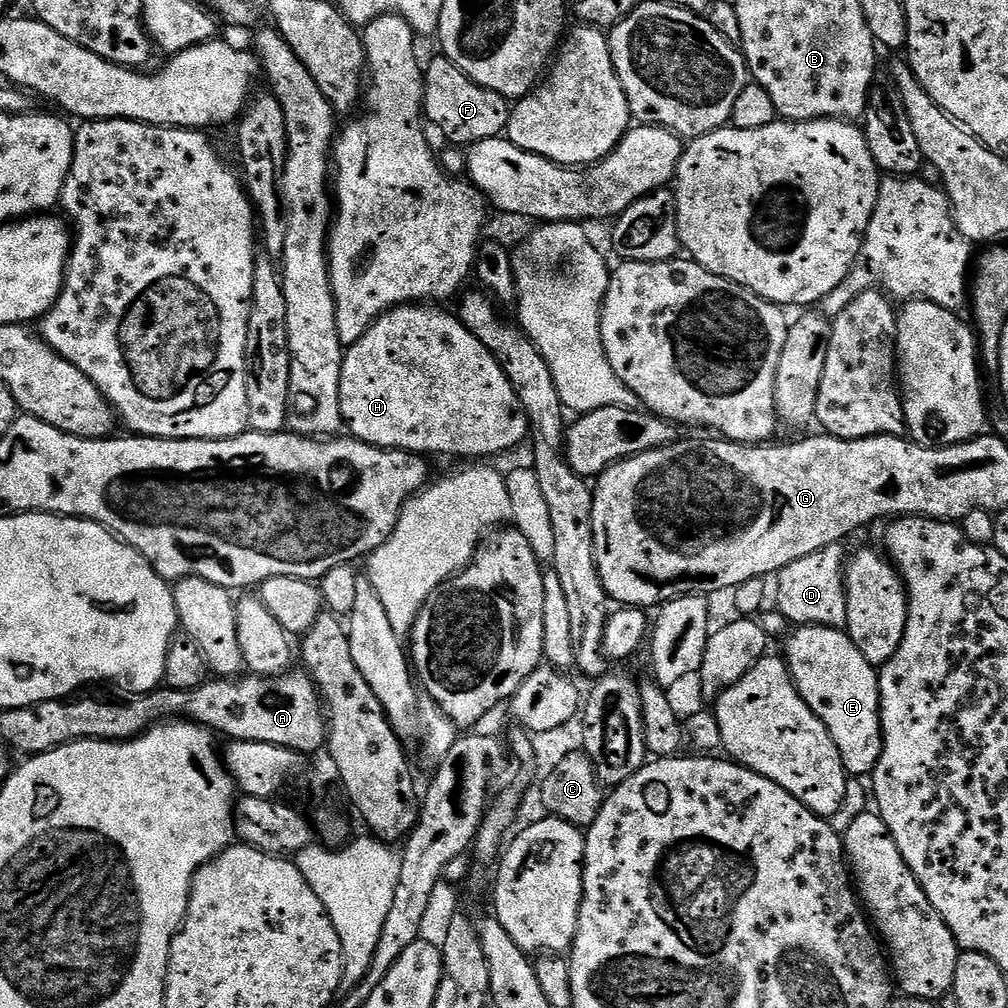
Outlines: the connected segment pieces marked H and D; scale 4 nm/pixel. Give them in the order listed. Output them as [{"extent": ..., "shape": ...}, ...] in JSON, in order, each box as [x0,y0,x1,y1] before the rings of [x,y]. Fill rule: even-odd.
[{"extent":[340,302,530,456],"shape":[[[428,302],[419,304],[401,304],[398,308],[391,308],[389,312],[378,317],[358,342],[354,342],[346,348],[344,361],[342,362],[342,374],[340,375],[340,418],[346,425],[347,431],[353,437],[367,444],[373,444],[379,448],[396,448],[400,452],[414,452],[417,454],[427,454],[432,456],[496,456],[499,452],[508,452],[511,448],[516,448],[520,443],[527,441],[530,436],[530,425],[528,415],[522,410],[502,366],[466,330],[466,326],[460,321],[459,315],[443,312],[443,307],[433,306]]]},{"extent":[774,543,850,629],"shape":[[[843,543],[831,544],[830,546],[822,546],[822,550],[814,550],[814,554],[806,554],[806,558],[798,558],[798,562],[790,562],[790,566],[783,568],[781,572],[775,573],[774,581],[776,580],[776,588],[774,584],[774,596],[776,592],[775,611],[781,612],[792,626],[807,626],[810,628],[839,628],[847,629],[848,626],[848,611],[846,610],[846,586],[844,585],[844,569],[846,561],[850,555],[849,549],[844,549]]]}]

